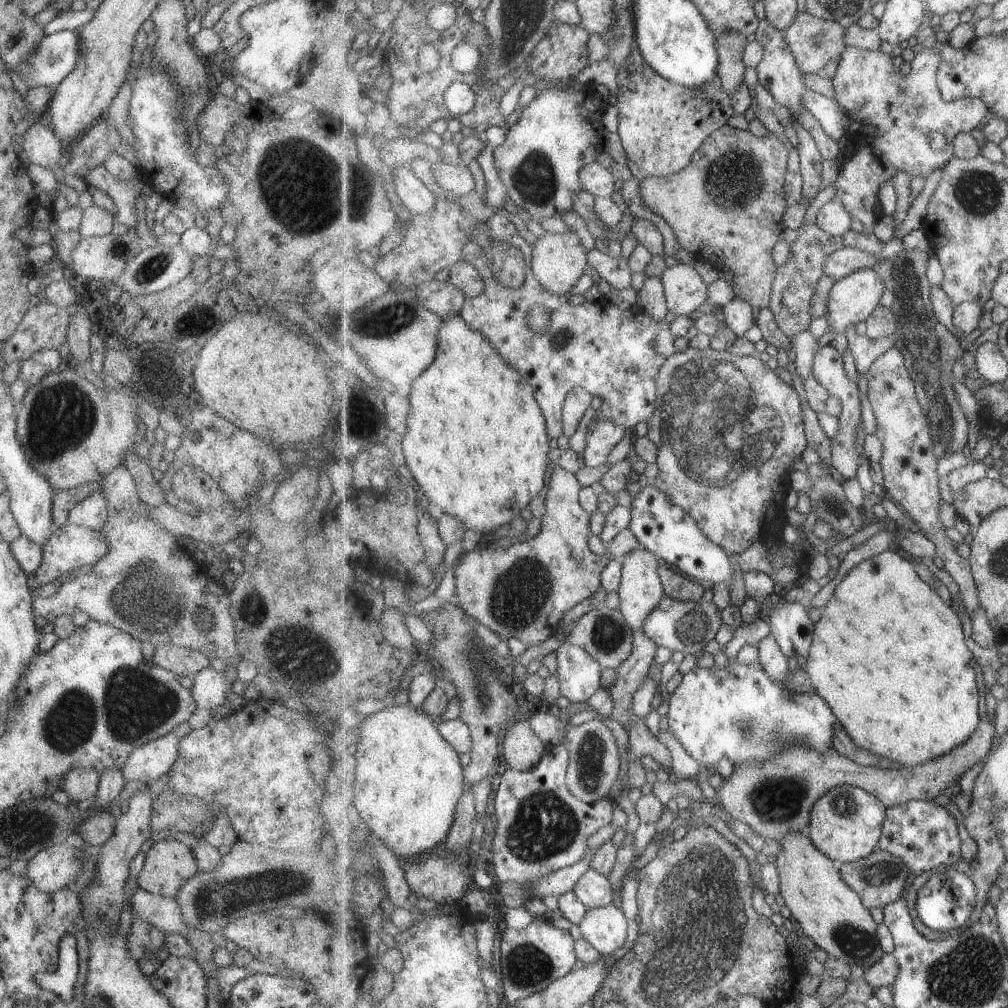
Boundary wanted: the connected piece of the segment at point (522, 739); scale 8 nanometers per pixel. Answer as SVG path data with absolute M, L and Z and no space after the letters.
M531 720L516 721L511 728L507 730L507 736L504 741L505 758L508 764L508 768L517 771L529 771L534 770L542 760L544 760L544 754L548 745L542 736L534 730L534 725Z

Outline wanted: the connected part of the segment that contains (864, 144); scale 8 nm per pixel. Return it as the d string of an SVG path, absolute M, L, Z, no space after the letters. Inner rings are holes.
M936 42L915 57L912 62L912 70L906 75L900 74L900 70L896 70L896 58L881 50L864 50L860 47L848 46L842 54L842 60L839 61L839 67L833 79L835 97L846 108L852 119L870 122L878 128L876 134L850 134L852 154L847 162L840 166L840 174L833 184L837 190L838 199L843 201L854 216L854 226L852 226L854 234L875 234L876 226L880 224L880 219L884 215L880 192L885 182L890 182L896 174L900 174L900 171L903 170L913 176L922 176L922 178L930 178L932 174L936 174L936 170L944 170L955 156L954 144L958 134L983 128L988 121L994 118L986 100L966 97L949 103L944 98L944 91L940 88L938 78L944 56L942 56L942 52L936 52L935 45L937 45ZM936 131L943 134L949 142L940 152L936 150L936 146L932 146L932 134L936 134Z

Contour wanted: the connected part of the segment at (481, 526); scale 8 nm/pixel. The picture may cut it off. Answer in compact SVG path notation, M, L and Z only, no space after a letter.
M464 316L446 317L446 324L440 332L440 346L438 348L438 358L435 364L432 364L418 380L414 381L409 389L412 400L412 410L409 416L409 422L404 430L404 454L407 459L407 466L413 473L415 480L422 488L424 495L429 502L446 510L448 514L456 516L460 522L466 524L468 530L475 530L480 534L494 534L498 528L504 528L512 524L514 520L520 518L522 510L529 508L532 501L536 500L542 494L542 490L548 486L548 470L553 460L550 458L551 450L549 428L547 418L542 410L539 399L536 398L534 386L528 382L528 379L516 368L512 368L510 362L506 362L500 352L492 346L492 342L482 334L472 330L472 326L464 320Z

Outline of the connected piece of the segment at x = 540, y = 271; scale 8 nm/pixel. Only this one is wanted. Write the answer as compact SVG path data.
M538 232L534 238L534 270L536 276L543 283L543 287L550 294L558 294L564 296L568 294L578 280L582 278L582 274L587 273L589 268L589 250L582 245L581 237L577 232L546 233Z

